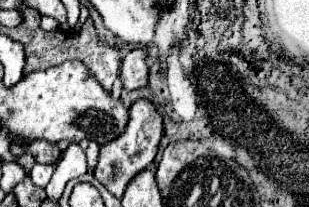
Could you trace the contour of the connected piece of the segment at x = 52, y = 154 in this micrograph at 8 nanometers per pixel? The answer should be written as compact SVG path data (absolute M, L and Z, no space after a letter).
M36 141L36 143L30 143L25 147L30 155L34 155L34 159L38 163L54 163L58 159L58 155L60 155L60 149L56 145L44 143L44 141Z

